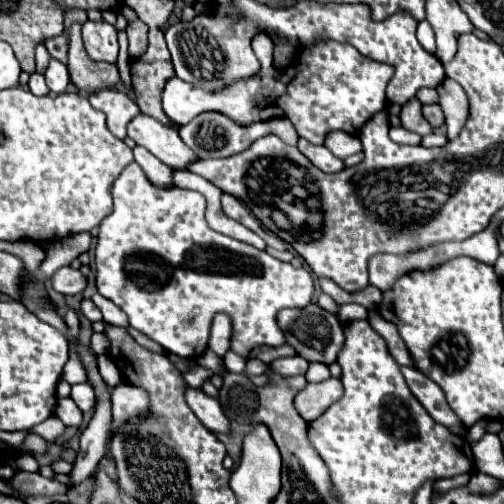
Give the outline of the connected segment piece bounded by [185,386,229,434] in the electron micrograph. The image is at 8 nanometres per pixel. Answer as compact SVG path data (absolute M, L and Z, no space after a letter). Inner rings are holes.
M187 386L185 388L185 400L205 428L209 428L215 434L227 434L229 432L229 420L223 414L217 398L207 396L201 388Z

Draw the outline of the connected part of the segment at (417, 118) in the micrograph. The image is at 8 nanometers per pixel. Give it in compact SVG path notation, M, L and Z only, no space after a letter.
M411 98L411 102L407 102L407 106L401 108L399 118L401 118L401 124L411 132L417 132L421 136L433 132L433 128L429 126L429 122L421 114L421 102L417 98Z

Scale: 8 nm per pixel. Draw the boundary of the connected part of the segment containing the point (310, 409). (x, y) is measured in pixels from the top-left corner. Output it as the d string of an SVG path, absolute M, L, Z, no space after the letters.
M327 378L317 384L307 382L307 386L295 396L295 408L304 420L311 422L319 418L341 396L343 396L343 386L341 380L337 378Z

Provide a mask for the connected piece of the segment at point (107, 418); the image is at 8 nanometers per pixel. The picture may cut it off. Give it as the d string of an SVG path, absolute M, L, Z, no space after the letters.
M77 344L77 352L83 358L89 382L95 388L95 394L97 394L99 402L97 402L95 416L91 418L89 426L81 434L81 452L79 452L79 456L77 456L75 464L73 464L75 466L73 472L69 474L75 480L75 484L89 478L91 472L95 470L95 466L99 464L99 460L103 458L105 446L109 442L109 424L111 424L111 396L109 396L109 392L105 388L105 382L103 382L101 374L97 372L95 358L81 344Z

